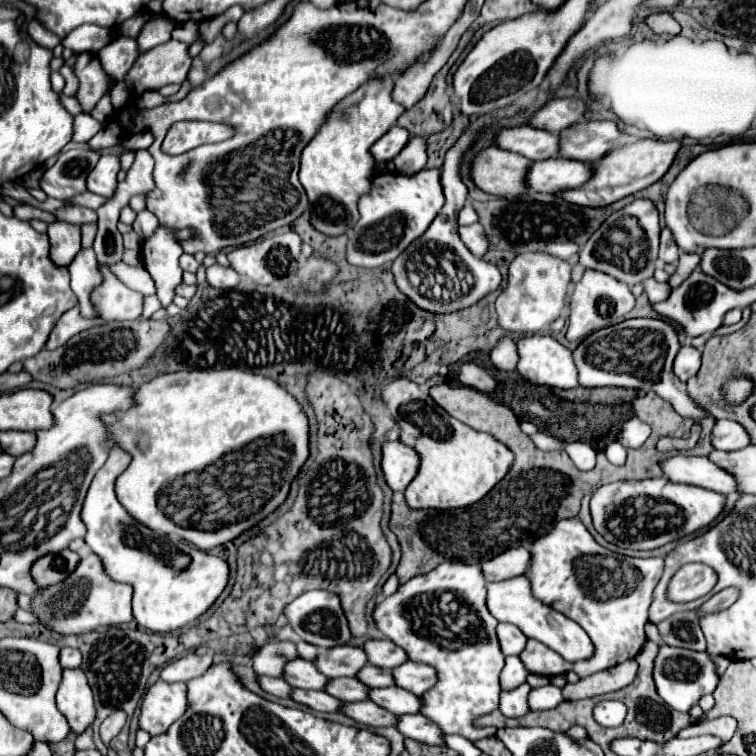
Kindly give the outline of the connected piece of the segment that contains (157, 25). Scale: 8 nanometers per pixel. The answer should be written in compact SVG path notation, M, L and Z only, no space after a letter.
M166 15L160 17L152 17L148 27L144 31L140 31L138 35L138 49L140 53L150 51L156 45L164 45L170 41L170 33L172 33L172 21Z

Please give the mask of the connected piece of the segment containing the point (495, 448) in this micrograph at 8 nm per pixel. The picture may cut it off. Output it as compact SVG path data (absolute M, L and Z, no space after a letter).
M398 377L394 383L382 389L382 397L390 411L398 411L394 417L402 427L400 441L414 447L420 453L422 467L416 479L406 489L406 503L414 509L458 509L480 501L500 483L514 465L514 453L490 433L476 431L446 411L406 377Z

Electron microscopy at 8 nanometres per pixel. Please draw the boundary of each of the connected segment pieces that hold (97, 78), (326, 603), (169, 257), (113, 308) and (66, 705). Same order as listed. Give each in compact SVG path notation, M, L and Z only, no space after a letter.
M80 53L74 73L80 79L80 89L76 99L82 103L84 111L90 113L94 105L100 101L100 97L110 89L110 77L104 75L102 65L96 55Z
M318 589L318 591L308 591L304 595L300 595L298 599L294 599L288 607L286 607L286 617L292 625L292 629L298 633L300 639L314 643L322 649L332 649L336 645L352 645L352 631L348 625L348 619L344 615L340 597L336 593Z
M158 227L156 233L142 243L142 261L156 283L156 297L160 299L162 307L172 303L174 287L182 283L182 269L178 267L182 247L178 245L178 239L182 239L180 231Z
M100 265L100 271L106 279L102 287L92 295L94 303L98 305L98 315L104 321L112 319L138 319L144 309L144 295L132 291L122 281L118 281L106 265Z
M64 669L62 681L56 693L56 703L62 715L66 715L70 729L82 733L94 721L94 699L88 687L86 675L80 669Z

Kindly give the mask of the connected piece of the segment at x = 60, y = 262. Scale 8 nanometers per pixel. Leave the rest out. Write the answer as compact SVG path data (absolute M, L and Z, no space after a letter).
M56 221L48 225L50 237L50 259L58 267L68 267L80 247L80 227L66 221Z

